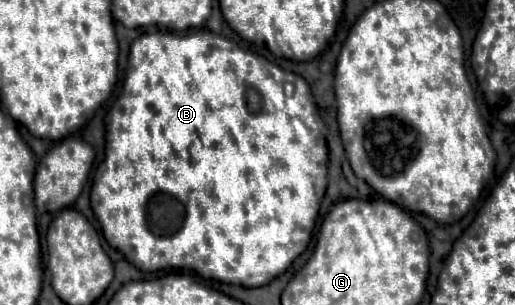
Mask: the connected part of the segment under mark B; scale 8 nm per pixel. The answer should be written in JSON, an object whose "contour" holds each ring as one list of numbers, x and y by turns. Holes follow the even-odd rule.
{"contour":[[192,30,192,32,186,32,186,34,174,34,174,32,154,32,154,34,144,34,144,38,136,38,130,46,130,54,128,54,128,74,126,74,126,80,124,80,124,86,122,86,122,94,120,98,114,102,108,118,106,118,106,158,104,162,98,166,96,174,94,174,94,186,92,186,92,192,90,192,90,200,92,200,92,210,102,226,102,232,104,232,104,238,108,240,108,244,116,250,120,250,128,262,132,262,136,268,140,270,146,270,146,272,156,272,164,269,176,269,176,270,189,270,189,272,196,273,202,278,210,278,210,280,218,280,218,282,228,282,228,284,238,284,238,286,244,286,244,288,258,288,258,286,266,286,270,284,276,276,280,276,282,272,288,270,288,266,294,262,294,258,298,258,306,248,308,248,308,242,312,238,312,230,314,230,314,224,316,224,316,216,318,216,318,210,320,210,320,200,326,192,326,162,328,162,328,148,326,148,326,134,327,128,318,114,318,108,316,108,316,102,314,102,314,96,310,92,310,86,306,84,306,80,302,76,296,75,293,72,289,72,280,66,262,58,262,56,241,47,236,42,226,40,214,32,208,32,208,30],[254,90,258,94,258,102,260,102,260,108,256,112,250,112,248,108,248,92]]}

